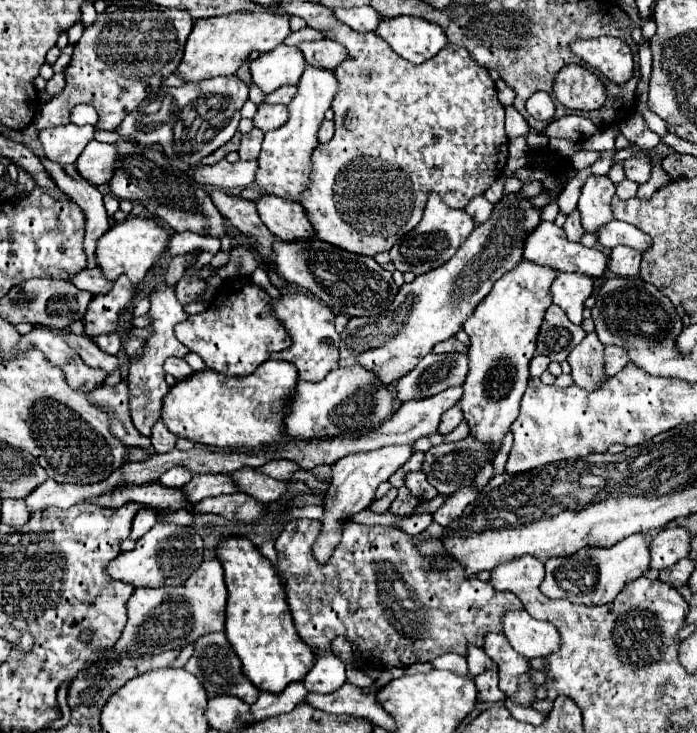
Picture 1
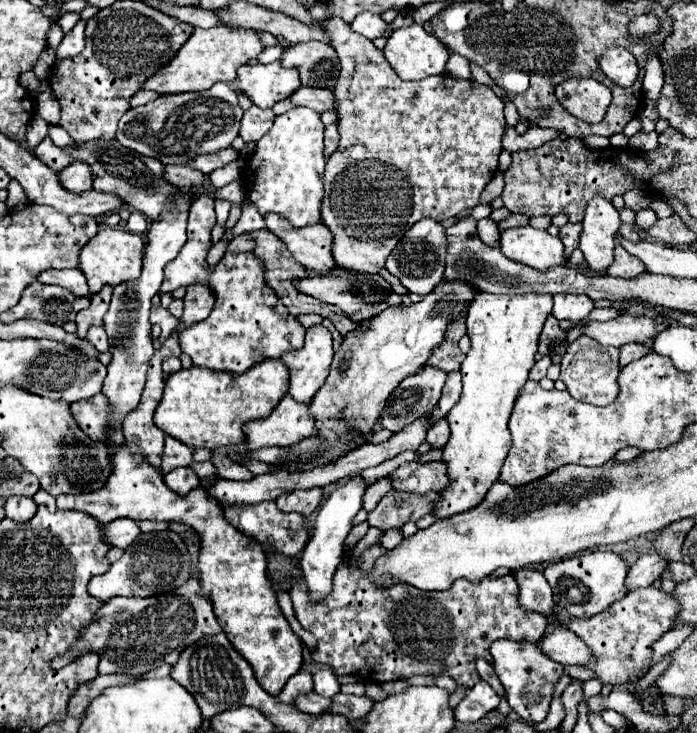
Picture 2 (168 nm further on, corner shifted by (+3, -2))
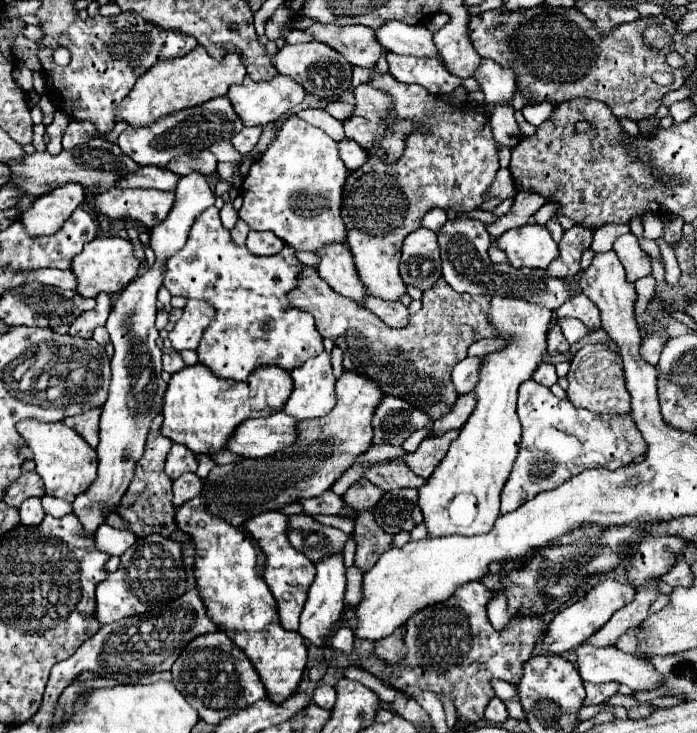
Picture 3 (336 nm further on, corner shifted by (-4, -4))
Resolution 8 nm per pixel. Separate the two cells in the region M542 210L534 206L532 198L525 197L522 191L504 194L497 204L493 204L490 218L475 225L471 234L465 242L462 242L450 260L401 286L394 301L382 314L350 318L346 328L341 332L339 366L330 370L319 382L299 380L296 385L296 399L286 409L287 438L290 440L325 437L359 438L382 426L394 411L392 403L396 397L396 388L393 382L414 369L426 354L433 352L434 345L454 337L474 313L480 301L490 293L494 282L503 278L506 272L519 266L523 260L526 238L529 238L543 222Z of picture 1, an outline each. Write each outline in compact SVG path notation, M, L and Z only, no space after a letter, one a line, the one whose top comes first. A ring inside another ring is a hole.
M522 191L504 194L493 204L490 218L475 225L450 260L401 286L382 314L350 318L341 332L340 367L363 366L386 385L414 369L434 345L455 336L496 280L519 266L526 238L543 222L542 210Z
M363 366L340 367L330 370L319 382L299 380L296 399L286 409L285 429L290 440L325 437L359 438L382 426L393 413L396 388L383 383L372 370Z

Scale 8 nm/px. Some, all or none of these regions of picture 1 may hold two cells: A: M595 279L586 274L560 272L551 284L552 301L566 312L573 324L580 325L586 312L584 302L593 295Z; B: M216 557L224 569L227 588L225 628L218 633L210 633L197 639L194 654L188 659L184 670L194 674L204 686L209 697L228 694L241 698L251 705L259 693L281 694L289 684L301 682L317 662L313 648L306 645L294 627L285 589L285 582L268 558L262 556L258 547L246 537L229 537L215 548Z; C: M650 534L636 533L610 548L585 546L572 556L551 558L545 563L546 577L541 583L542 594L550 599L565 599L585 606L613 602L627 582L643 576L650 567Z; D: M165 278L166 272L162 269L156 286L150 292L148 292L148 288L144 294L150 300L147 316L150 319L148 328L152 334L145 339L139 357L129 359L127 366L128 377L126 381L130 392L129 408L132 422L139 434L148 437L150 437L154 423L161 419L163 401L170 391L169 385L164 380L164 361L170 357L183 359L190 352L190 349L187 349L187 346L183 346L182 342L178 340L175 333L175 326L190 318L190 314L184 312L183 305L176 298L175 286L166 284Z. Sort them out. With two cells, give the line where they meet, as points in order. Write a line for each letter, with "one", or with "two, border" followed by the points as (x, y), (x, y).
A: one
B: two, border (223, 631), (225, 638), (239, 660), (241, 671), (261, 691)
C: one
D: one

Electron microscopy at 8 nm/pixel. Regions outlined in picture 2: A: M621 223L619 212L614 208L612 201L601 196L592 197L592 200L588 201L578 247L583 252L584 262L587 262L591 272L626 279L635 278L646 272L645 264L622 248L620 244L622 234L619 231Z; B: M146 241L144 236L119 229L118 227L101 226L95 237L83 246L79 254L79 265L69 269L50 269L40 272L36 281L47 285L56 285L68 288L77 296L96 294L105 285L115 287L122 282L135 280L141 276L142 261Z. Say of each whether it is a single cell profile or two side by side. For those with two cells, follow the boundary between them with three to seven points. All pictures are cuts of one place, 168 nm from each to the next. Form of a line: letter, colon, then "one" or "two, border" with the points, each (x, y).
A: two, border (618, 231), (613, 235), (613, 259), (608, 266), (607, 274)
B: two, border (78, 267), (86, 279), (87, 289), (91, 294)

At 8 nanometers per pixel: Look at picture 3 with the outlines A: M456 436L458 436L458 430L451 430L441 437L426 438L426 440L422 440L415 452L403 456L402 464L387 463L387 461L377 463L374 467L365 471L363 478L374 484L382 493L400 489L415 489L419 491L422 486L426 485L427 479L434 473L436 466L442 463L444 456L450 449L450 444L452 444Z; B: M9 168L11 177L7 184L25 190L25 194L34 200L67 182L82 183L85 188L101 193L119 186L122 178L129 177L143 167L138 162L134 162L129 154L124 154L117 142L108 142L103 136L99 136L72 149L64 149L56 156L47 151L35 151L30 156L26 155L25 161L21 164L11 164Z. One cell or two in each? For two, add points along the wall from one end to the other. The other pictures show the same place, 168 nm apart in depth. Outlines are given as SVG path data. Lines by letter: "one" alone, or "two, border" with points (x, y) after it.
A: two, border (402, 462), (415, 473), (427, 478)
B: one

